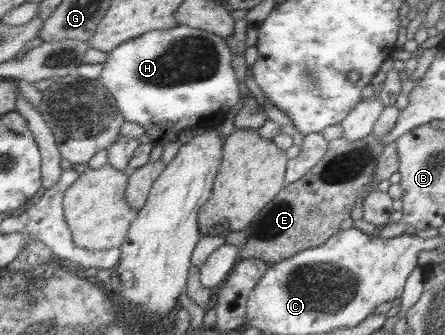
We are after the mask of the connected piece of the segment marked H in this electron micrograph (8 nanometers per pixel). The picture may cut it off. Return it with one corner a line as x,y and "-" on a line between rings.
181,24
165,31
151,30
120,43
106,55
98,79
115,99
124,122
141,125
151,143
161,145
160,162
165,166
179,149
175,137
183,130
225,114
240,101
226,41

